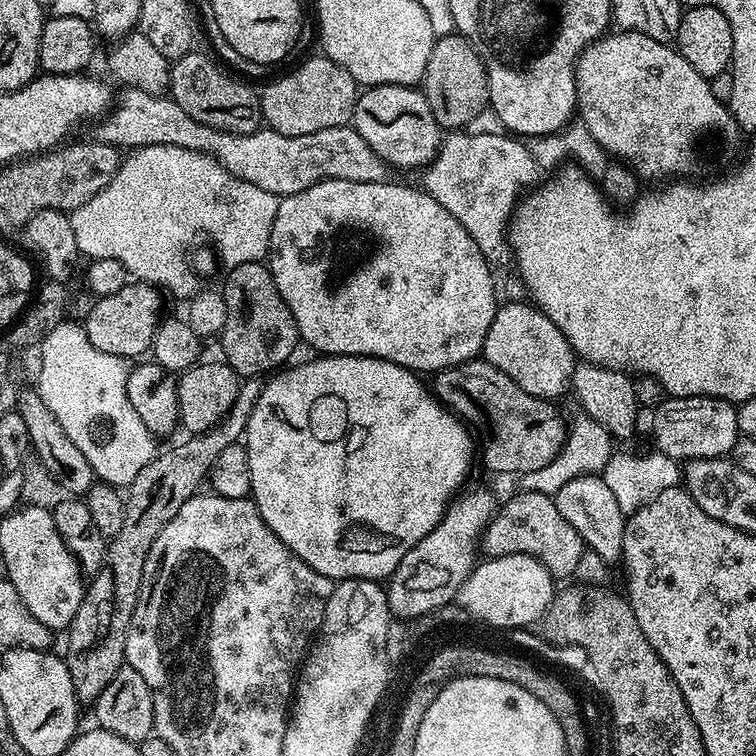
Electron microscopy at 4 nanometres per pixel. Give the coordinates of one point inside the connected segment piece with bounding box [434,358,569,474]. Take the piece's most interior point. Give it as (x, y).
(516, 432)

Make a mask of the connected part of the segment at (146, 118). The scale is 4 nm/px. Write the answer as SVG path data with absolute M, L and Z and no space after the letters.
M125 87L124 93L119 93L114 107L107 113L106 118L101 119L95 125L95 139L104 144L112 144L121 150L135 150L146 146L162 146L173 144L174 146L186 146L188 150L198 150L207 156L215 158L219 164L230 174L242 178L246 182L254 182L261 190L270 190L270 194L281 198L290 194L298 194L310 186L314 186L323 180L349 180L350 182L378 182L385 183L389 179L390 165L386 163L374 150L370 150L370 142L362 138L356 129L351 126L343 128L331 128L330 130L318 130L314 134L302 134L301 136L287 136L278 134L273 128L261 127L250 134L234 134L214 130L214 126L206 126L202 122L194 122L178 102L174 102L171 95L157 94Z

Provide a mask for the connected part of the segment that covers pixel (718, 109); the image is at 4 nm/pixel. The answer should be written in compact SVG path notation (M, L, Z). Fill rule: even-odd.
M612 30L595 40L593 44L589 44L576 64L576 112L578 120L579 123L586 126L586 130L590 130L590 134L594 134L598 146L602 146L609 157L615 158L621 164L627 164L637 177L644 179L645 176L648 180L660 180L656 182L664 182L669 178L708 178L713 175L711 172L719 164L728 164L732 159L735 161L742 152L742 144L740 148L740 135L742 135L740 123L733 116L732 109L728 107L727 103L714 98L709 81L709 77L698 74L698 70L694 70L694 66L690 66L690 62L686 62L686 58L682 58L680 51L671 43L646 38L646 34L638 34L637 32Z

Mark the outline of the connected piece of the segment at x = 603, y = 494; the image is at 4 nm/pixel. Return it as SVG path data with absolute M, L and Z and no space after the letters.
M584 474L572 478L553 494L555 506L562 518L574 527L584 544L609 566L616 565L623 559L622 542L625 540L626 514L621 510L615 495L611 493L604 478L598 474Z

